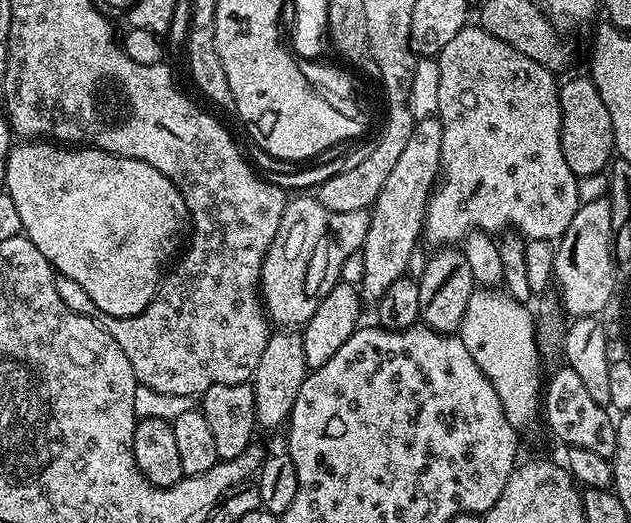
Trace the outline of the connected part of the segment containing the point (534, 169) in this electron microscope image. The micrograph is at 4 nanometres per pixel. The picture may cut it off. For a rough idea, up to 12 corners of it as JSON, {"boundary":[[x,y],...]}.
{"boundary":[[477,24],[436,56],[425,241],[561,238],[559,79]]}

